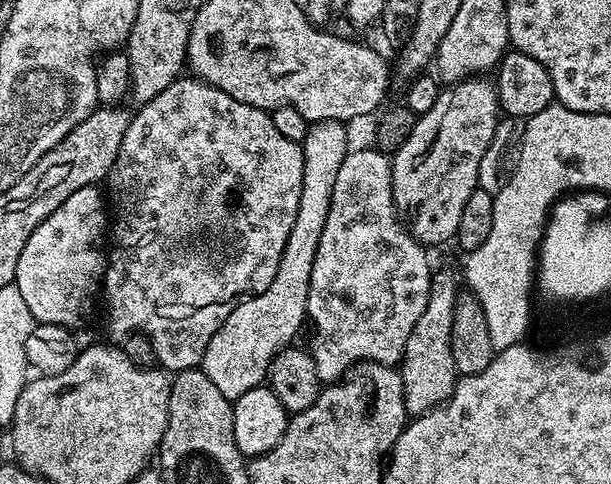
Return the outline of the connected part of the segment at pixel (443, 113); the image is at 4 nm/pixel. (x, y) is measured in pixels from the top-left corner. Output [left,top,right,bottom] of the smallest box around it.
[392,77,500,245]

